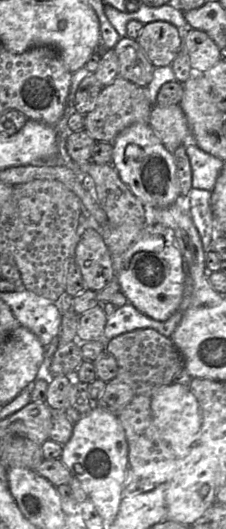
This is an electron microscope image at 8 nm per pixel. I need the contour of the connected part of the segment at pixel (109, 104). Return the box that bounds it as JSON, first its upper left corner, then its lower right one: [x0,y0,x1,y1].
[84,76,152,143]

